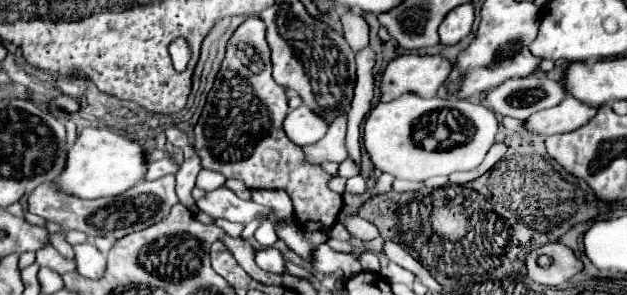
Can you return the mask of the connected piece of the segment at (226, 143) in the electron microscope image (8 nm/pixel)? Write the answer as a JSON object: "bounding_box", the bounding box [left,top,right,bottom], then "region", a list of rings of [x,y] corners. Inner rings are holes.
{"bounding_box":[195,17,343,231],"region":[[[247,17],[231,35],[229,47],[225,53],[225,59],[221,63],[221,69],[217,75],[225,75],[225,91],[223,99],[217,99],[217,107],[207,107],[213,113],[219,113],[221,109],[227,109],[227,121],[225,125],[215,125],[215,137],[195,137],[195,149],[201,155],[205,169],[215,169],[227,175],[227,179],[241,179],[249,189],[283,189],[293,201],[295,219],[301,225],[303,231],[327,231],[335,221],[343,207],[341,195],[329,191],[327,183],[331,175],[327,175],[319,165],[313,165],[305,159],[303,149],[291,139],[287,139],[283,131],[283,119],[287,117],[287,95],[285,87],[279,87],[271,77],[271,51],[265,39],[265,23],[259,17]],[[231,75],[239,75],[237,81],[231,79]]]}

